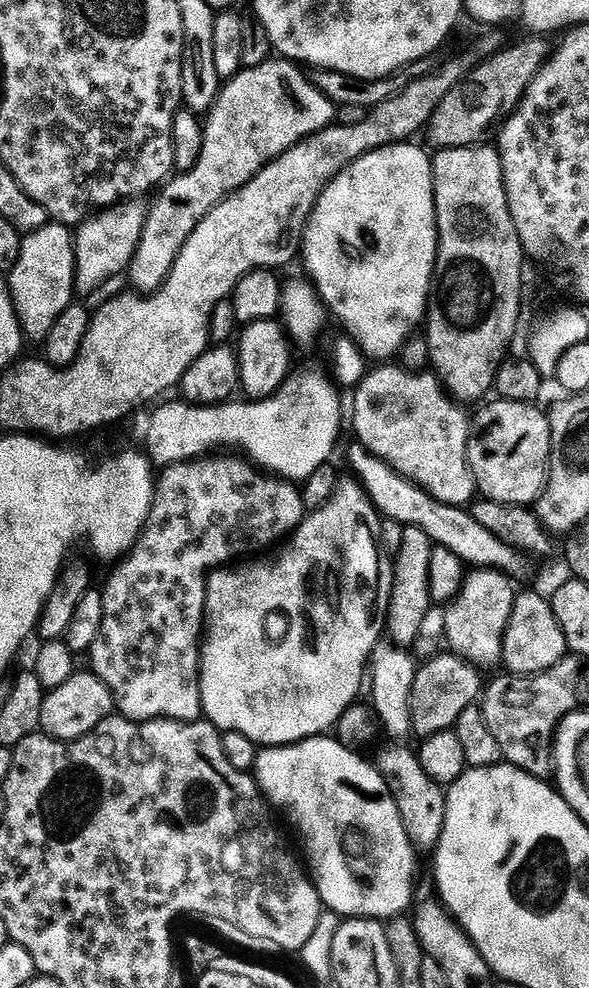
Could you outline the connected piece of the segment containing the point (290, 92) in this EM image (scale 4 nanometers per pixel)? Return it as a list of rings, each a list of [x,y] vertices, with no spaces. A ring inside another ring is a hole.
[[[287,58],[275,59],[268,60],[265,64],[256,64],[253,68],[245,67],[221,87],[220,96],[206,116],[202,152],[196,165],[188,172],[173,175],[155,193],[156,201],[148,208],[140,245],[130,265],[135,291],[151,294],[164,284],[165,278],[170,274],[182,246],[190,238],[192,231],[202,222],[205,214],[216,207],[224,197],[232,195],[236,189],[249,184],[271,160],[277,160],[283,152],[302,143],[307,136],[332,127],[336,120],[337,105],[312,83],[309,73],[307,71],[304,73],[305,69],[299,63]]]

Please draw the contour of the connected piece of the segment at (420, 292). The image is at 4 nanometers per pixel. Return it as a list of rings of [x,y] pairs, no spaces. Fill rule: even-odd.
[[[416,142],[387,144],[381,148],[368,151],[359,156],[348,167],[341,169],[328,185],[324,187],[316,200],[312,212],[306,218],[308,224],[304,228],[304,264],[308,267],[307,279],[315,284],[320,299],[333,317],[344,323],[343,331],[351,336],[365,357],[372,362],[384,362],[392,356],[408,340],[408,335],[416,327],[425,323],[428,315],[428,301],[434,291],[436,274],[436,251],[438,250],[438,230],[436,229],[436,207],[434,206],[434,186],[432,185],[432,156],[424,153]]]

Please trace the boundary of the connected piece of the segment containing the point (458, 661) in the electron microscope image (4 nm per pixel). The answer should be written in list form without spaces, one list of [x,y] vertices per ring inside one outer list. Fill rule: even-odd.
[[[455,654],[436,656],[433,660],[421,663],[416,670],[410,710],[412,711],[412,731],[417,737],[427,738],[455,729],[458,714],[473,707],[482,696],[481,669],[469,664],[463,657]]]

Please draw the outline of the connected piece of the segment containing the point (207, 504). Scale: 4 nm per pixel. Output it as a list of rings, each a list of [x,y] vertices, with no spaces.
[[[209,454],[194,460],[183,460],[180,463],[167,465],[159,473],[156,490],[152,494],[152,505],[148,517],[135,544],[115,565],[100,592],[102,598],[102,618],[116,618],[116,648],[144,648],[144,698],[146,698],[146,720],[198,720],[201,719],[200,707],[200,646],[204,631],[204,590],[209,572],[227,565],[235,556],[244,551],[252,552],[255,548],[264,548],[271,540],[283,541],[296,527],[303,522],[306,509],[301,489],[291,480],[269,474],[256,467],[247,459],[236,454]]]

